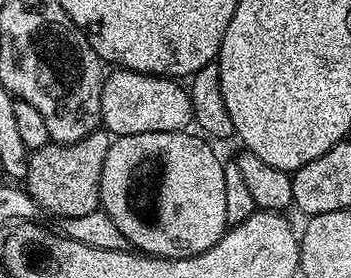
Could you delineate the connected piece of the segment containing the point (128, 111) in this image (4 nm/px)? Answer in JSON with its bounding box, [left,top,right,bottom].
[100,67,193,138]

